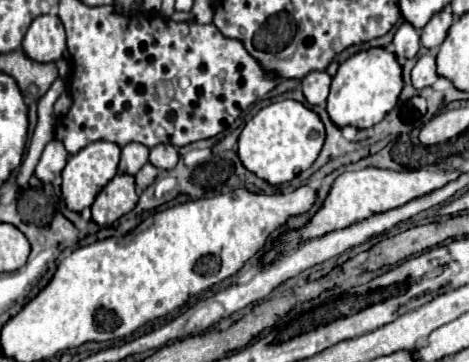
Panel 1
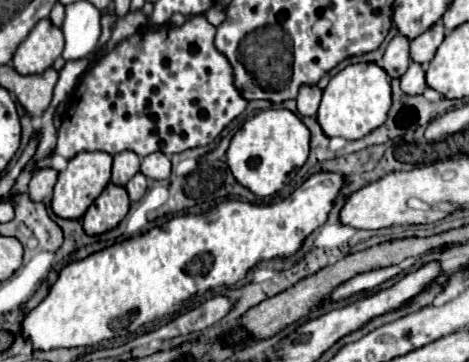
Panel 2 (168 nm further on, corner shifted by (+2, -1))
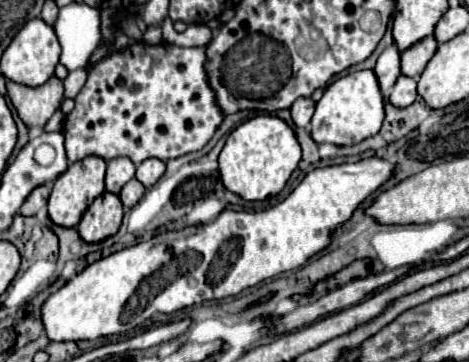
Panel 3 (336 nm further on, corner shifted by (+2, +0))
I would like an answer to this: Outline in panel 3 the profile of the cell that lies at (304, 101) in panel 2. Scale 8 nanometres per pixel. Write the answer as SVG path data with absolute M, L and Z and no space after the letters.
M298 99L292 107L290 107L290 113L292 113L292 121L296 127L308 127L310 125L310 119L314 115L314 101L312 99Z

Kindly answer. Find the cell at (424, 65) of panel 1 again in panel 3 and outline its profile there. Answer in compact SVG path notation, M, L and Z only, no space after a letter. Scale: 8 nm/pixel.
M400 75L396 85L394 85L394 89L392 89L392 93L390 93L390 97L388 97L388 101L396 109L404 109L404 107L412 105L416 101L416 97L418 97L418 93L416 93L416 81L412 77Z

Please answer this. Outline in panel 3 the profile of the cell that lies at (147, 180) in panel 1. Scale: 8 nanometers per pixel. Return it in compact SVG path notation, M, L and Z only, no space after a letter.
M138 179L128 181L128 183L122 187L120 195L118 195L118 197L120 197L120 201L122 201L122 205L124 205L124 211L132 209L132 207L142 199L144 191L146 191L146 187L144 187Z

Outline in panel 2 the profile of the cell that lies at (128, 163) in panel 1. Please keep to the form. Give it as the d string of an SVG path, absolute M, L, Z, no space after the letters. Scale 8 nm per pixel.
M124 150L114 156L112 164L112 182L118 186L126 186L126 182L140 170L140 156L132 150Z

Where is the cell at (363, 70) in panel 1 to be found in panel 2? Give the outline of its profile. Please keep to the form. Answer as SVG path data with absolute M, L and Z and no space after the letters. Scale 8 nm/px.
M360 62L346 66L330 80L330 84L324 88L324 96L316 118L328 138L342 136L346 140L358 140L384 124L390 104L392 88L386 70L380 68L376 62Z

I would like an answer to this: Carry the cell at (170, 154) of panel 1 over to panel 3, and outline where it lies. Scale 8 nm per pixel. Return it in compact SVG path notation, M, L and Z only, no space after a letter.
M146 159L136 167L136 179L144 187L152 187L164 175L164 171L166 171L166 165L160 159Z

